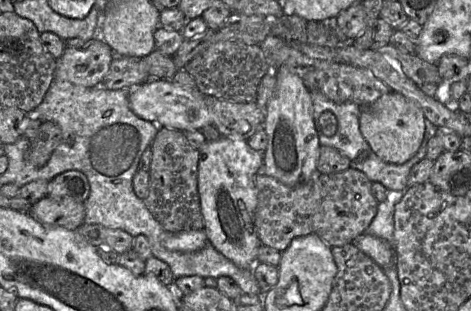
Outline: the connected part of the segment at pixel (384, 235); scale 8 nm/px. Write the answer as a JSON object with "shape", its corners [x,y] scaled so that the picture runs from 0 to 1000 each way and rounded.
{"shape":[[[824,611],[820,640],[805,653],[800,688],[777,740],[777,752],[813,768],[834,788],[837,675],[858,630],[860,611]]]}

